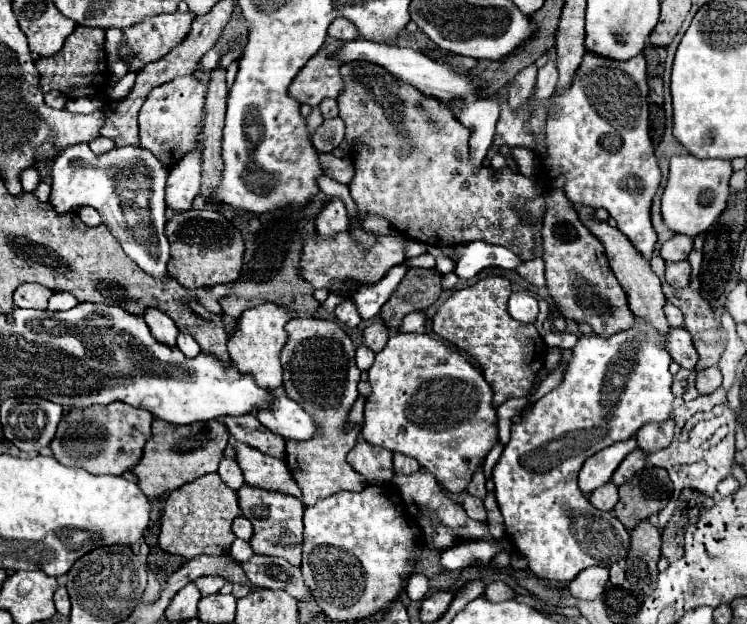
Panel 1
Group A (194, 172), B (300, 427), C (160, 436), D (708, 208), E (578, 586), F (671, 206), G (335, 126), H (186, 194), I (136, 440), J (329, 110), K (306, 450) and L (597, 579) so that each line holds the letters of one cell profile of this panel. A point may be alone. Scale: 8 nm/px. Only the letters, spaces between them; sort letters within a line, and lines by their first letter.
A H
B
C
D F
E L
G
I
J
K

